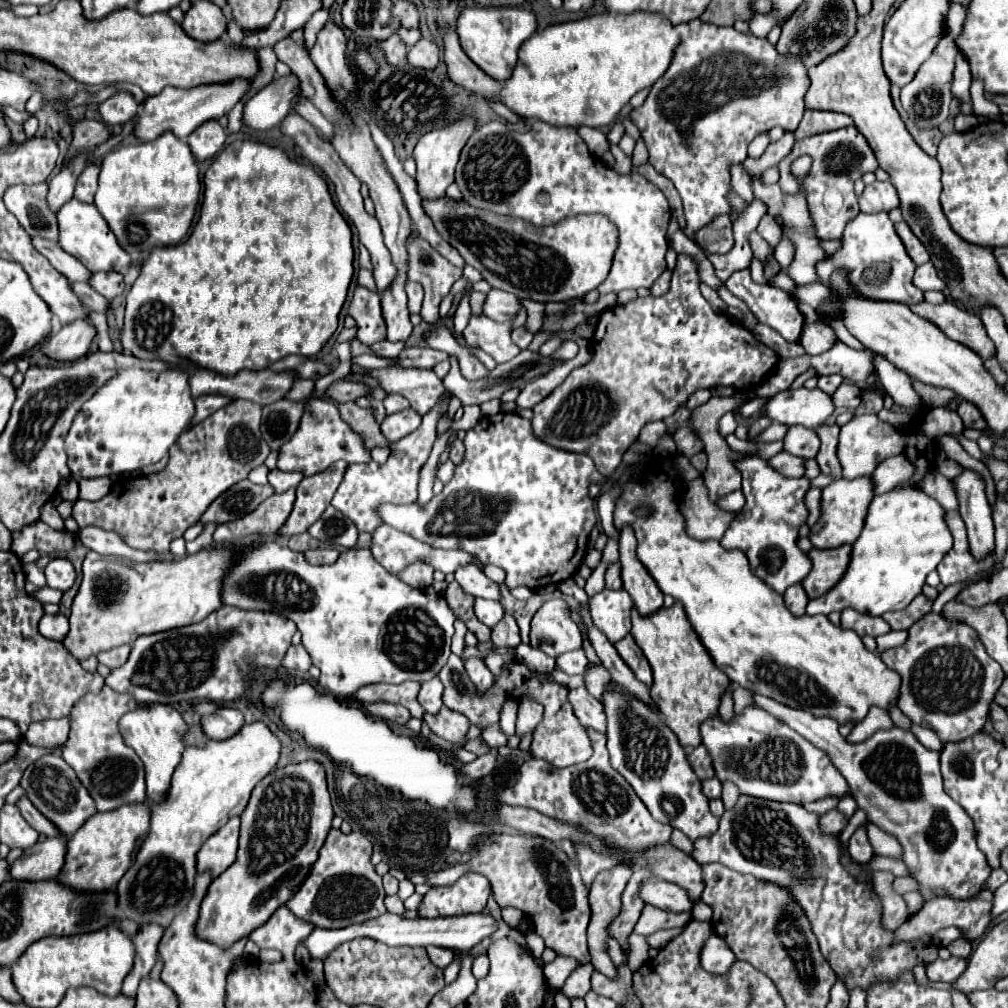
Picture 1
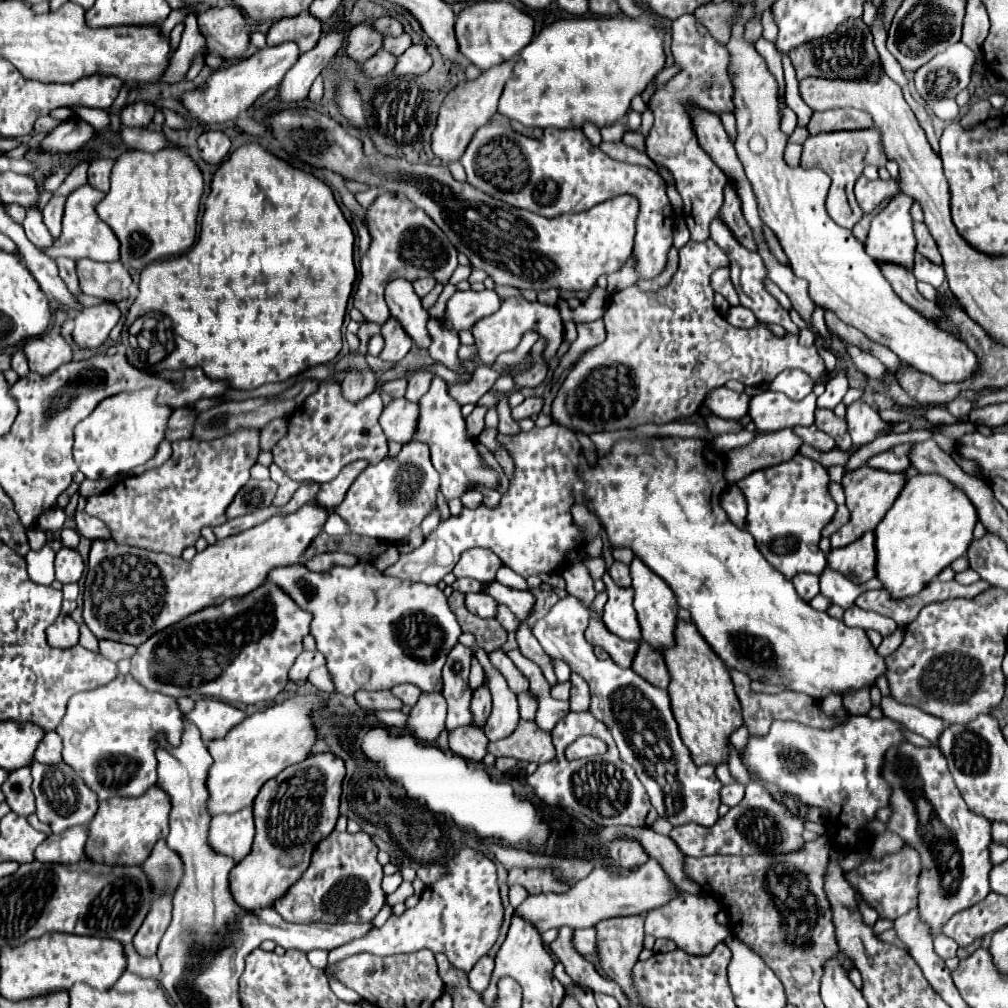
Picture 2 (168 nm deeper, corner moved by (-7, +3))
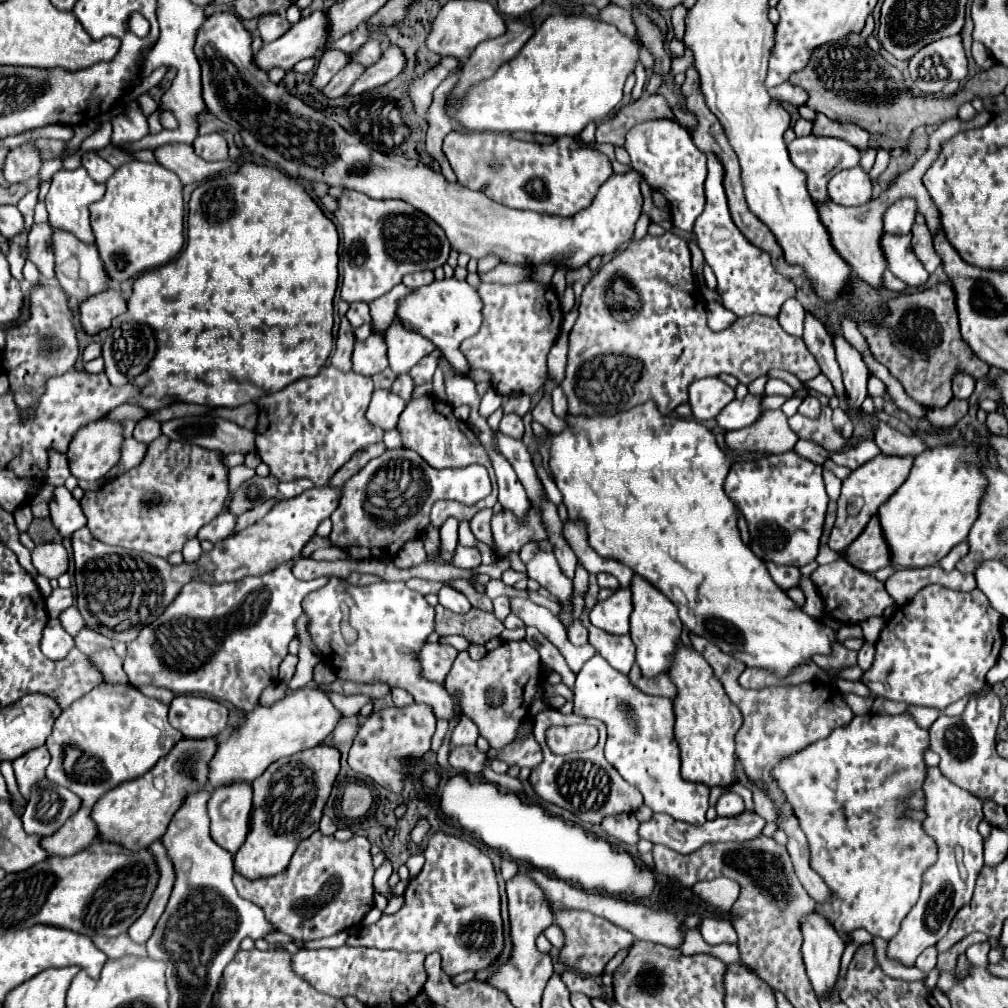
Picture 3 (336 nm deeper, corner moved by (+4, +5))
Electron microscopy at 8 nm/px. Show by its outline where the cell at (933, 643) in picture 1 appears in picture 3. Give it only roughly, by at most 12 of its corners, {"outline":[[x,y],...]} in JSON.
{"outline":[[920,589],[862,683],[946,709],[982,689],[1002,617],[974,589]]}

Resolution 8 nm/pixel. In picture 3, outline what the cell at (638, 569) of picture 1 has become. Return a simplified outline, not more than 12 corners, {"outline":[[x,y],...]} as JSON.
{"outline":[[632,577],[630,637],[644,677],[666,673],[682,631],[676,605]]}

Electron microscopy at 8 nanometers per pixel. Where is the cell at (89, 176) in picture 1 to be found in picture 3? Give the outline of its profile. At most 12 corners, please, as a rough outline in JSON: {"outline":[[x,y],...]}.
{"outline":[[94,151],[82,155],[82,167],[96,183],[104,183],[114,167]]}

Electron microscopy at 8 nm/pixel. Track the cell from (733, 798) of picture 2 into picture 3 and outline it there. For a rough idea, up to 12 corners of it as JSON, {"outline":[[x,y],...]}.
{"outline":[[724,793],[716,811],[732,817],[744,811],[744,801],[736,793]]}

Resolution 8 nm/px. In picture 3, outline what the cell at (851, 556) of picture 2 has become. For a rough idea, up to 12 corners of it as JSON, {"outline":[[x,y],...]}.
{"outline":[[878,517],[842,557],[870,575],[890,565]]}

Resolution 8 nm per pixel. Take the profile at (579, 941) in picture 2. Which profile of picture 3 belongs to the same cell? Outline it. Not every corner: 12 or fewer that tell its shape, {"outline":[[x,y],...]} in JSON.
{"outline":[[552,923],[544,933],[558,949],[564,947],[564,931]]}

